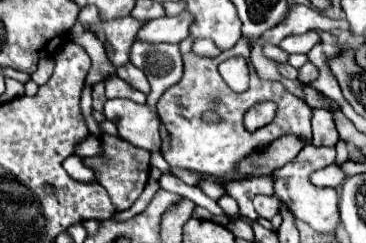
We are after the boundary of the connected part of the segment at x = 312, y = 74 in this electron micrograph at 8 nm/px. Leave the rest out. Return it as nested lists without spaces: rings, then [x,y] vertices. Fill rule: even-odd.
[[[308,61],[308,63],[298,71],[298,81],[300,81],[302,85],[312,83],[316,77],[318,77],[318,69],[314,69],[314,65],[312,65],[310,61]]]

